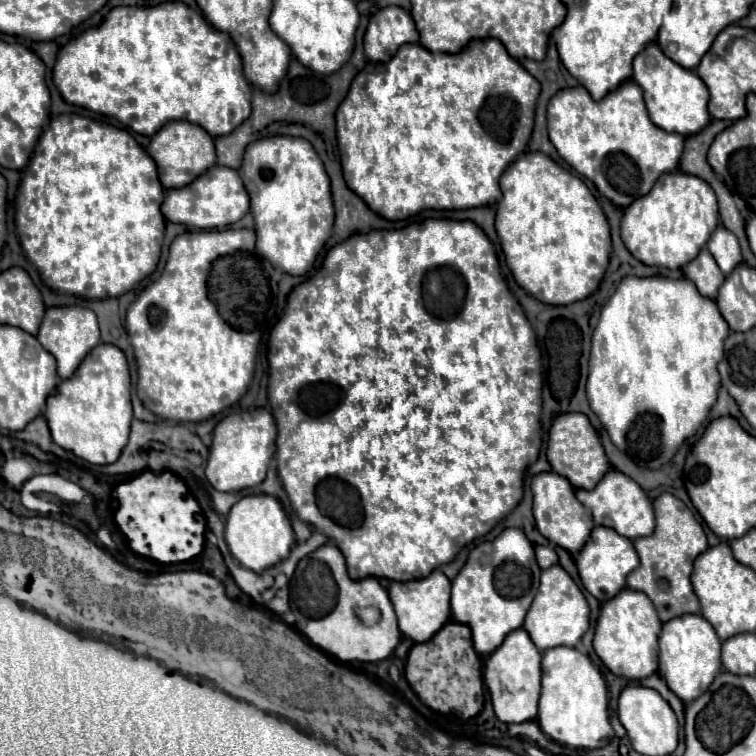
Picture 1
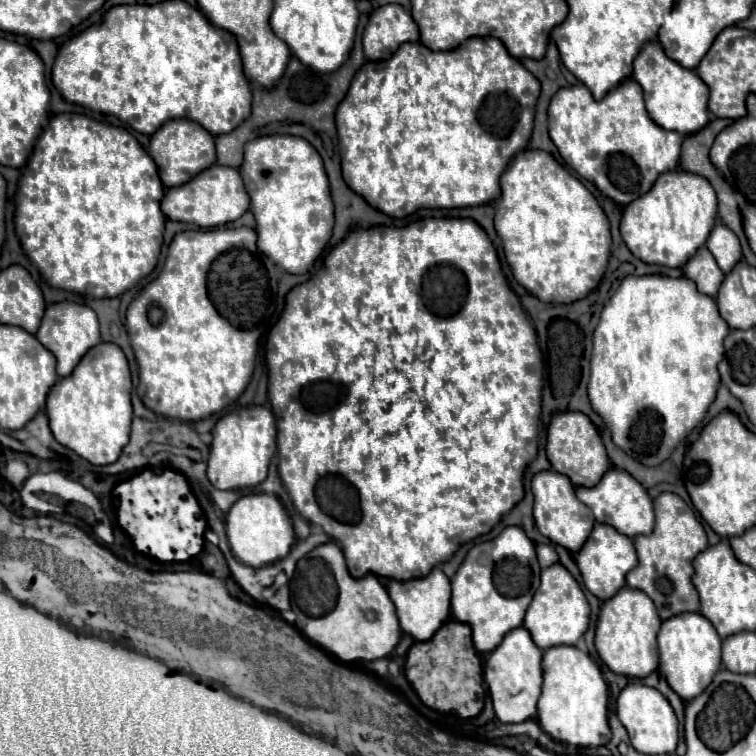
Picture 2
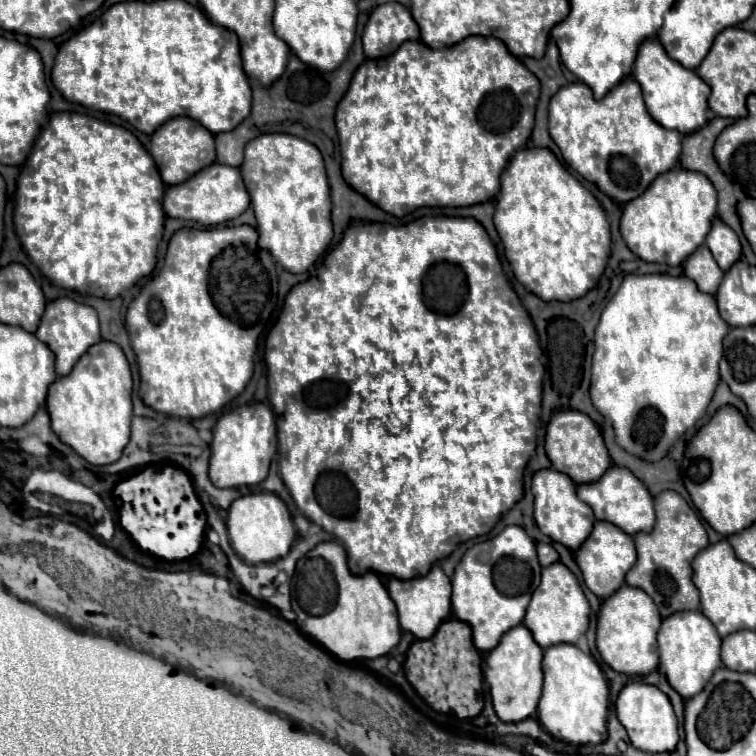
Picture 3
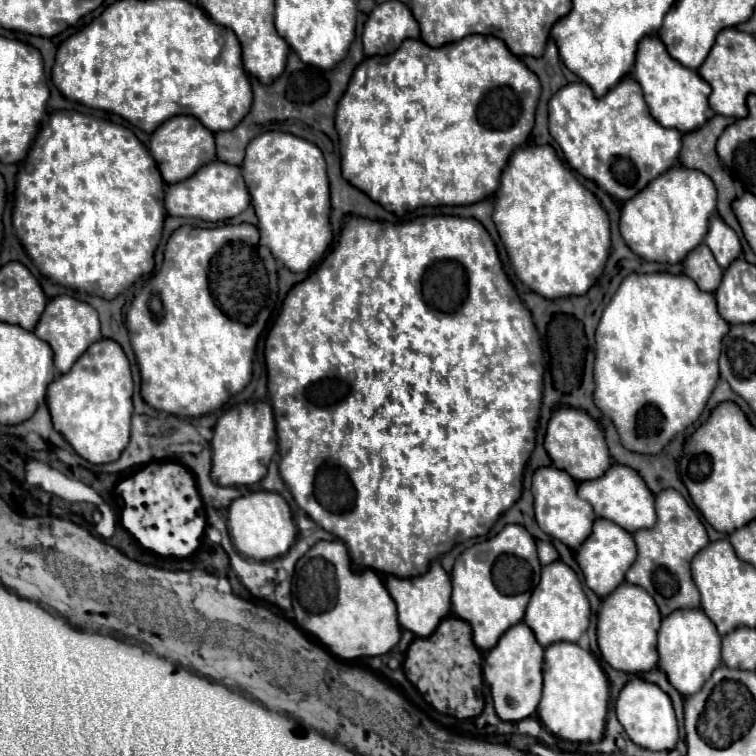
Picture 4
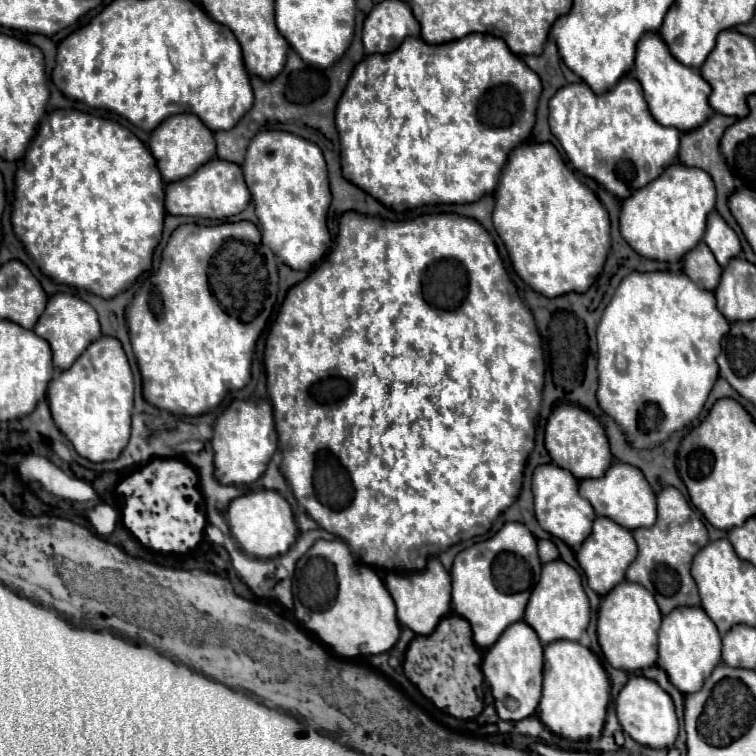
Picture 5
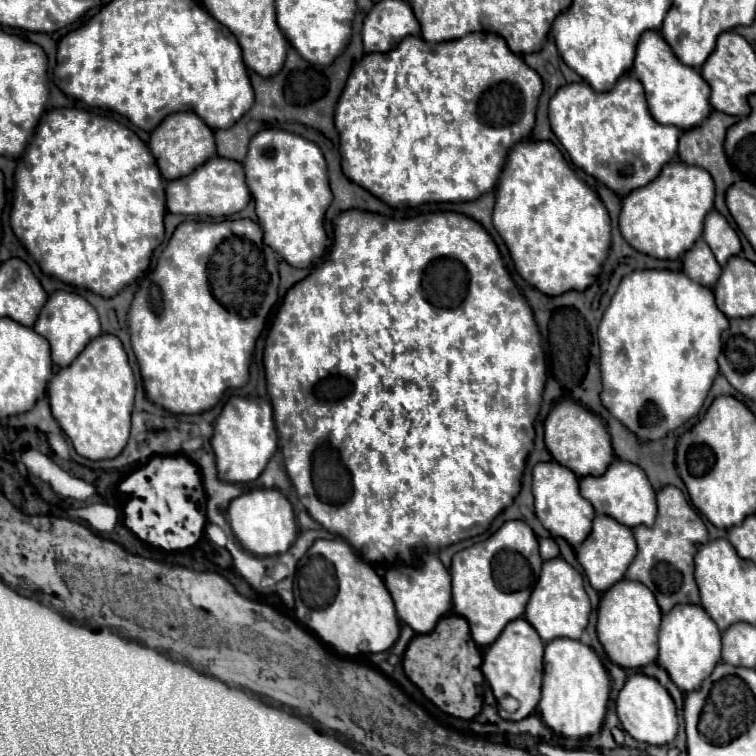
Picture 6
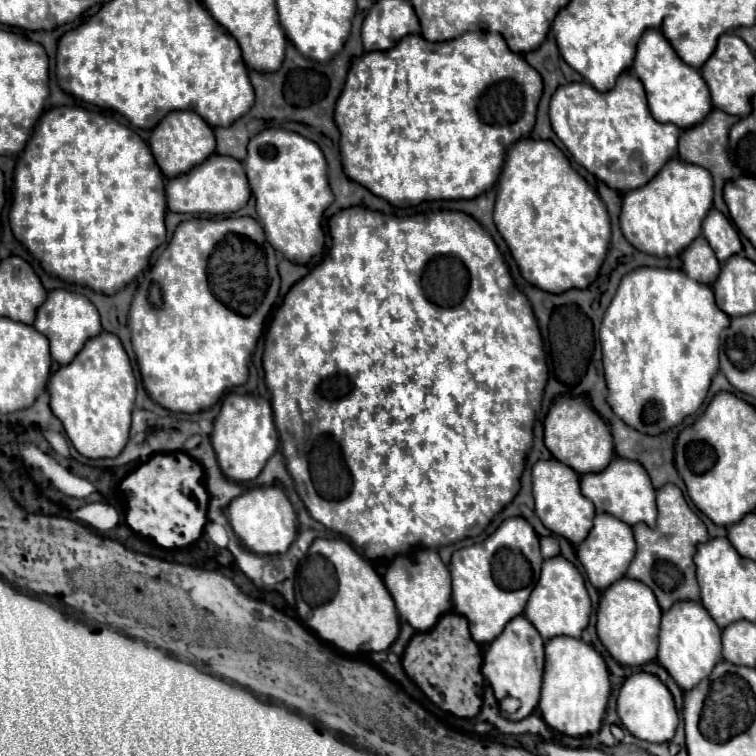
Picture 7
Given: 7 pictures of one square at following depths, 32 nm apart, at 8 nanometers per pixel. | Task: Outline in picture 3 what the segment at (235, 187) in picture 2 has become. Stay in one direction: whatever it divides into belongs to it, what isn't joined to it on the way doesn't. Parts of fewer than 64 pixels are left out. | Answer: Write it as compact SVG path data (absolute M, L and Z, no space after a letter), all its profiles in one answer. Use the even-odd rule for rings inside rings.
M214 162L202 168L182 184L168 186L164 194L164 210L170 218L196 220L202 224L222 224L226 220L240 216L248 206L250 206L250 200L248 200L248 192L240 176L240 170L220 162Z

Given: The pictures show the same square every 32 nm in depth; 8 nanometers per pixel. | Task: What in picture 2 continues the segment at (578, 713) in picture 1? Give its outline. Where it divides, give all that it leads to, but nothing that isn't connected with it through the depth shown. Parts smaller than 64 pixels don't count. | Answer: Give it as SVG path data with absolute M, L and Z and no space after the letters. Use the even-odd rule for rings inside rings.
M576 646L544 650L544 684L538 700L538 722L552 738L574 746L602 746L610 740L608 686L590 654Z

